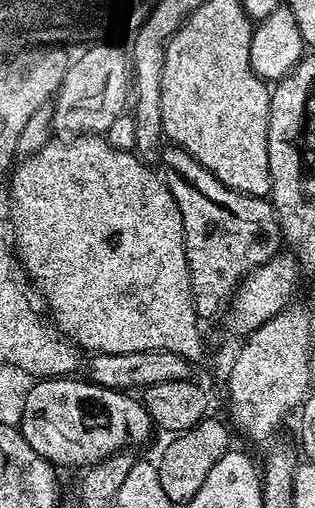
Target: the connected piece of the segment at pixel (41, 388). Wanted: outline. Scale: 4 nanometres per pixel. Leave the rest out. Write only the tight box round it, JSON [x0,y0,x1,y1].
[19,378,155,470]

